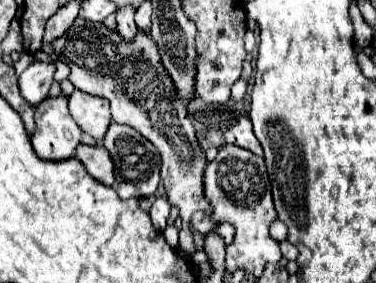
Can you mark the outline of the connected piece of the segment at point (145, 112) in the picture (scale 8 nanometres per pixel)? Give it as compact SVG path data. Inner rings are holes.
M77 18L71 28L53 42L53 50L59 60L71 68L69 80L77 90L107 98L111 102L113 122L135 128L159 150L165 198L181 210L179 248L187 254L194 254L196 249L188 222L191 214L201 210L211 216L213 210L203 194L203 172L207 160L205 150L197 142L187 106L179 100L171 78L163 72L163 66L159 66L159 52L151 36L137 34L131 44L123 44L123 40L119 40L119 32L111 32L103 24L91 24Z

